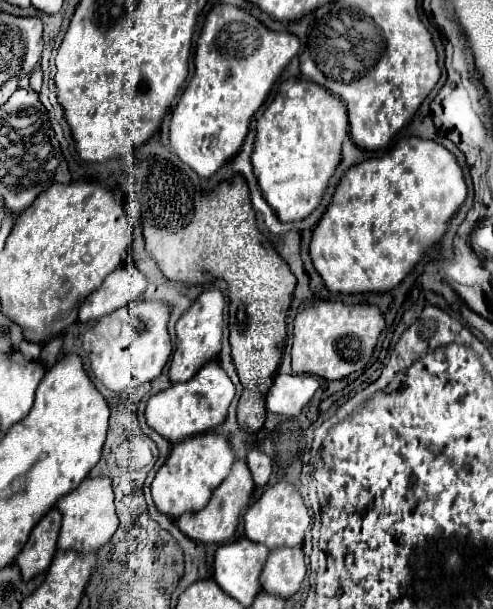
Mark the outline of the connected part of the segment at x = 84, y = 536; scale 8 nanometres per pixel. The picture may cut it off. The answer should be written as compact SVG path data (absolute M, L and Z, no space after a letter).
M87 477L77 489L67 493L57 503L63 521L61 521L61 533L57 539L59 549L73 549L77 553L91 553L101 549L117 531L119 519L115 515L113 505L113 489L109 477Z

